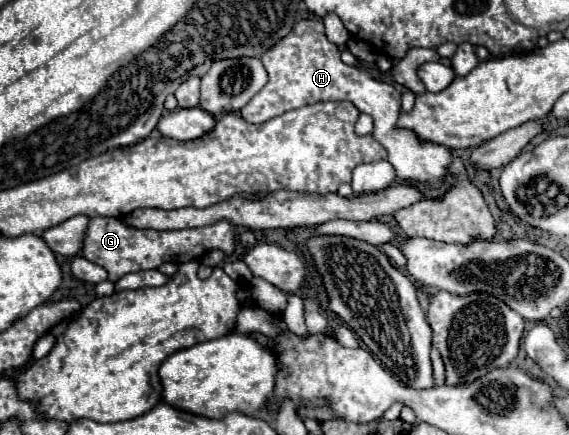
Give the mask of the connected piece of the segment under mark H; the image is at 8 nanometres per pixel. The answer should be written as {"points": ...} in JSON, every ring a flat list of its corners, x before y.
{"points":[[305,19,297,21,293,31,281,39,273,49,269,49,263,57,263,67,269,73,267,85,241,109,241,115,247,123,265,123,285,111,313,105,319,101,351,101,361,113,373,117,375,129,373,137,387,149,389,163,395,167,397,177,409,181,413,185,429,183,437,187,443,179,449,163,451,153,437,143,427,139,419,139,411,129,397,127,401,115,401,93,395,85,371,79,363,69,345,65,339,59,337,45,329,43,323,31,323,23,319,19]]}

